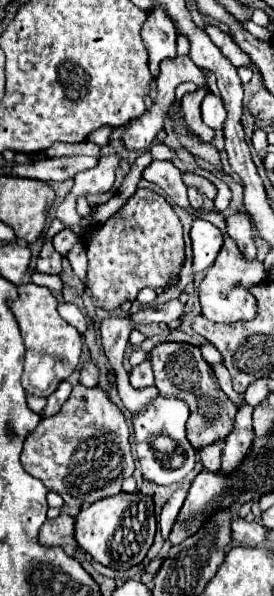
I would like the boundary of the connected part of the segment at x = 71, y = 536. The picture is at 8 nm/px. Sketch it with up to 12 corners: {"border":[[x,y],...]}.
{"border":[[67,513],[47,519],[39,531],[45,547],[73,545],[75,519]]}

